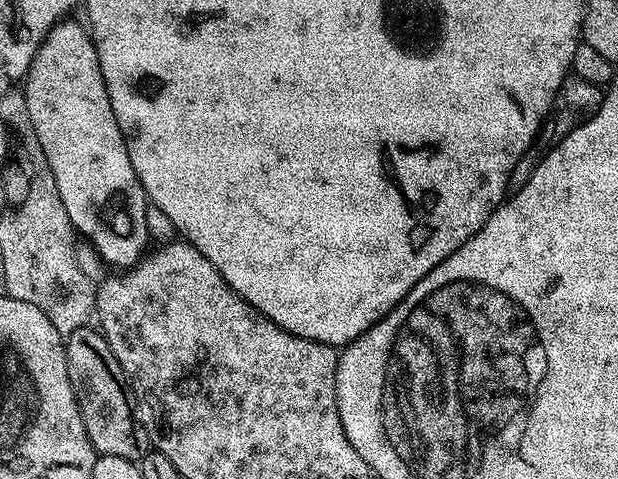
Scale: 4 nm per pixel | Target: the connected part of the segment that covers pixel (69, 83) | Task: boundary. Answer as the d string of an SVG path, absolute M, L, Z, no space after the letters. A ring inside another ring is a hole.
M64 21L58 23L47 37L42 45L39 46L35 54L35 60L31 63L31 68L25 76L25 94L27 97L29 121L32 122L32 129L35 131L34 142L39 143L41 149L41 159L45 167L52 171L53 177L56 178L57 190L61 195L61 202L65 205L66 212L69 213L69 221L76 232L80 236L83 235L91 243L99 243L95 247L95 251L108 263L111 267L121 267L119 269L130 269L143 258L144 248L138 247L135 242L138 239L147 239L151 235L151 231L146 227L147 211L149 212L149 200L145 189L141 185L141 181L137 177L137 173L133 169L133 161L129 161L129 149L123 140L121 129L117 125L117 117L113 113L113 105L109 101L109 93L105 89L105 77L101 77L101 65L97 61L97 49L95 42L92 41L88 28L82 22L71 23L72 21Z

